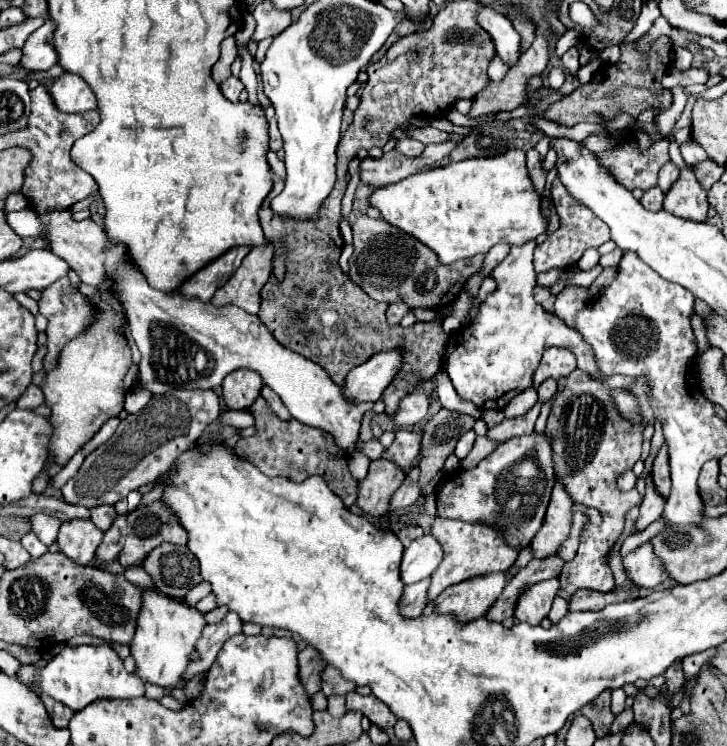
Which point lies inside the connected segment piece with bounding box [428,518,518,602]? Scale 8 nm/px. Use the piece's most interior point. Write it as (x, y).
(472, 549)

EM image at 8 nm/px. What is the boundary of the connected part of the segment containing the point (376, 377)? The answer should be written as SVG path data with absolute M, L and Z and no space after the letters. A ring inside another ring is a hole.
M396 350L374 354L368 362L356 366L342 386L344 396L350 402L376 402L392 378L400 370L400 354Z

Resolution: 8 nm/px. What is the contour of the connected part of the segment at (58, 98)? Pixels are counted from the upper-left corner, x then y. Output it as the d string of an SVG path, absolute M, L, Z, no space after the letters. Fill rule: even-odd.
M62 74L54 80L50 94L64 112L86 112L96 108L96 94L78 74Z

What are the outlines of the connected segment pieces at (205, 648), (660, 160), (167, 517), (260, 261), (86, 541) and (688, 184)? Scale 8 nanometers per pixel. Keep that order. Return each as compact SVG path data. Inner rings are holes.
M228 612L226 618L218 624L210 624L204 628L202 638L196 644L196 650L200 652L202 660L200 662L192 662L188 668L188 680L192 676L196 676L198 672L206 672L210 668L210 664L214 662L214 656L220 652L220 648L224 646L224 642L236 634L242 632L242 622L238 618L238 614Z
M626 136L624 142L618 146L618 152L600 152L596 156L600 156L600 164L610 168L616 180L626 184L630 190L648 190L656 186L658 170L666 162L670 162L668 146L668 140L660 140L650 150L638 152L634 138Z
M156 500L128 514L128 536L118 560L124 568L142 564L144 556L162 542L186 544L188 534L172 508L162 500Z
M260 244L254 246L248 256L242 260L242 266L232 274L232 278L216 290L212 296L214 306L234 304L248 314L258 314L260 306L260 290L268 282L270 276L270 264L274 258L274 246L272 244Z
M74 518L72 522L62 522L56 542L60 550L76 564L90 564L102 536L104 532L94 522L90 522L90 518Z
M686 168L680 172L678 182L664 196L664 210L692 222L708 220L706 190L696 180L692 168Z

